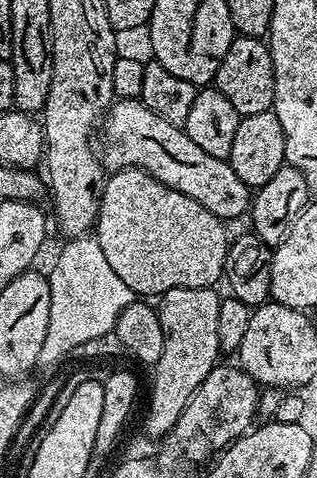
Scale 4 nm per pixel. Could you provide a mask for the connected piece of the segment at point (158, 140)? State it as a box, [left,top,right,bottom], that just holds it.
[99,99,251,221]

